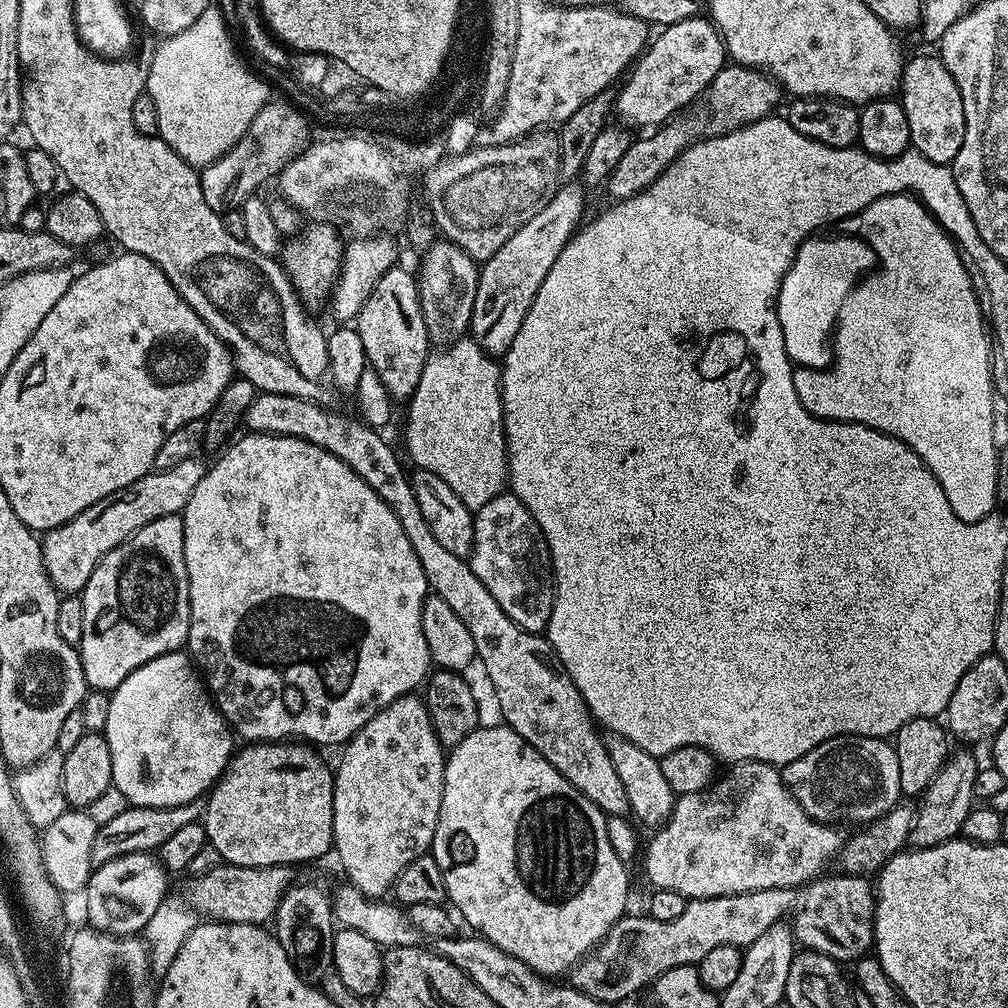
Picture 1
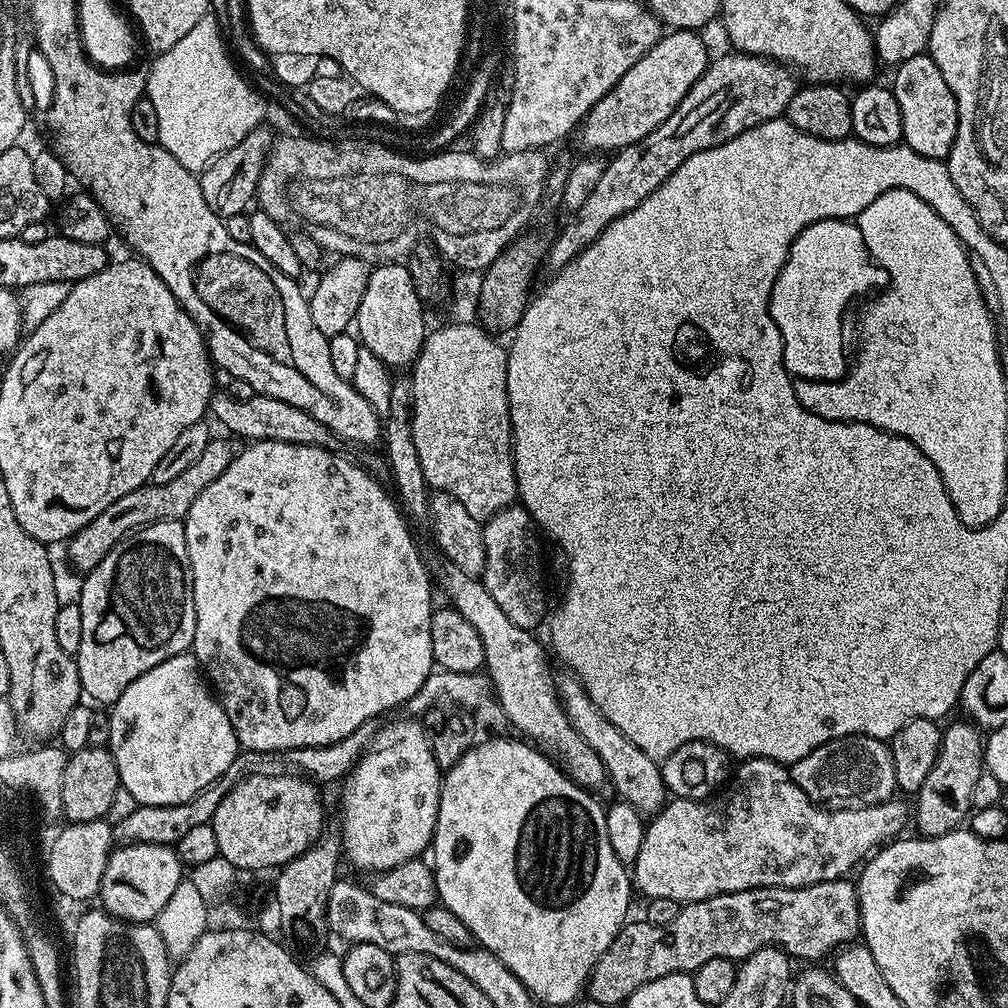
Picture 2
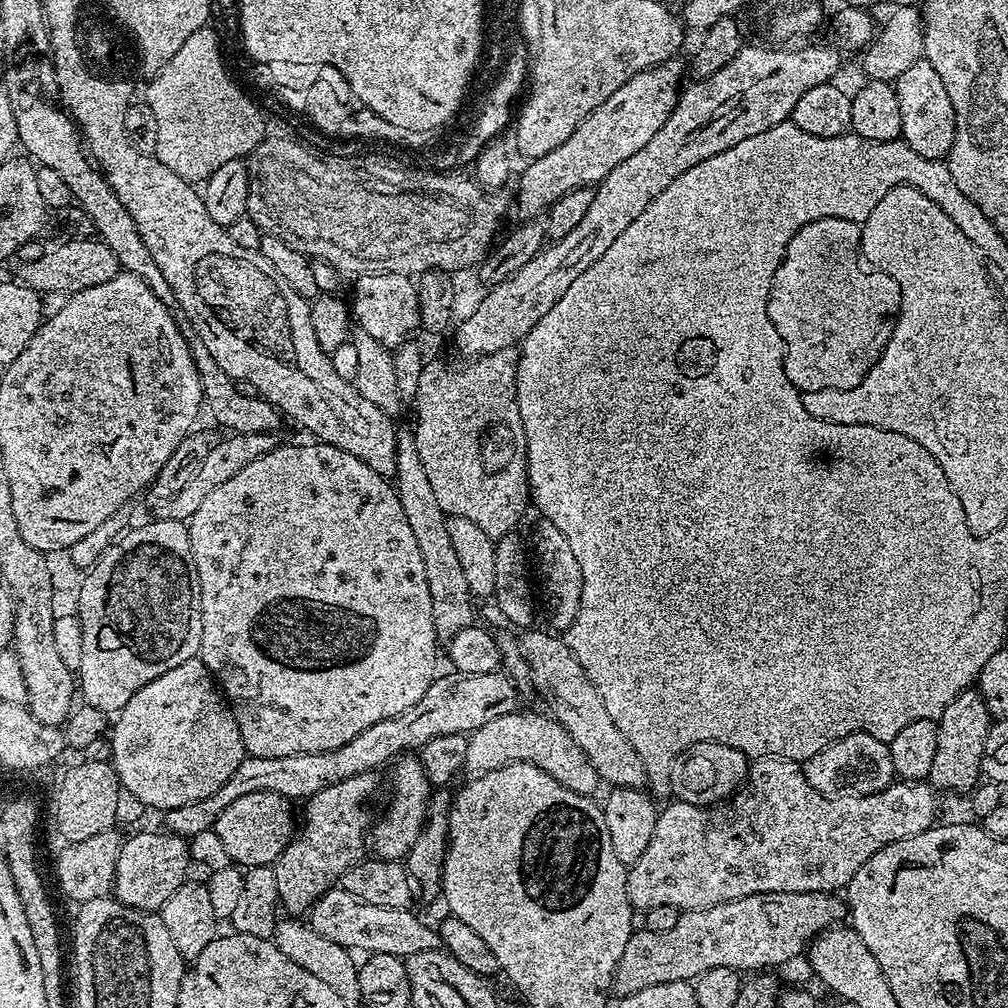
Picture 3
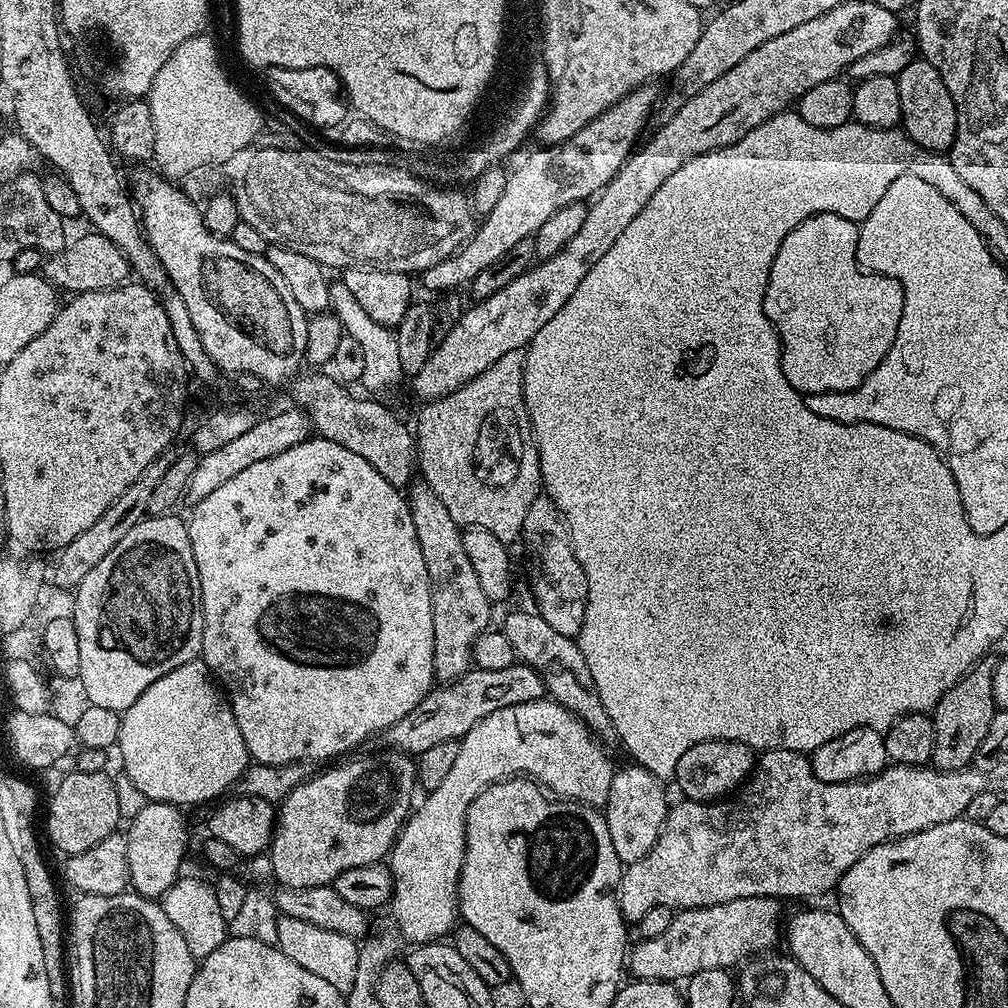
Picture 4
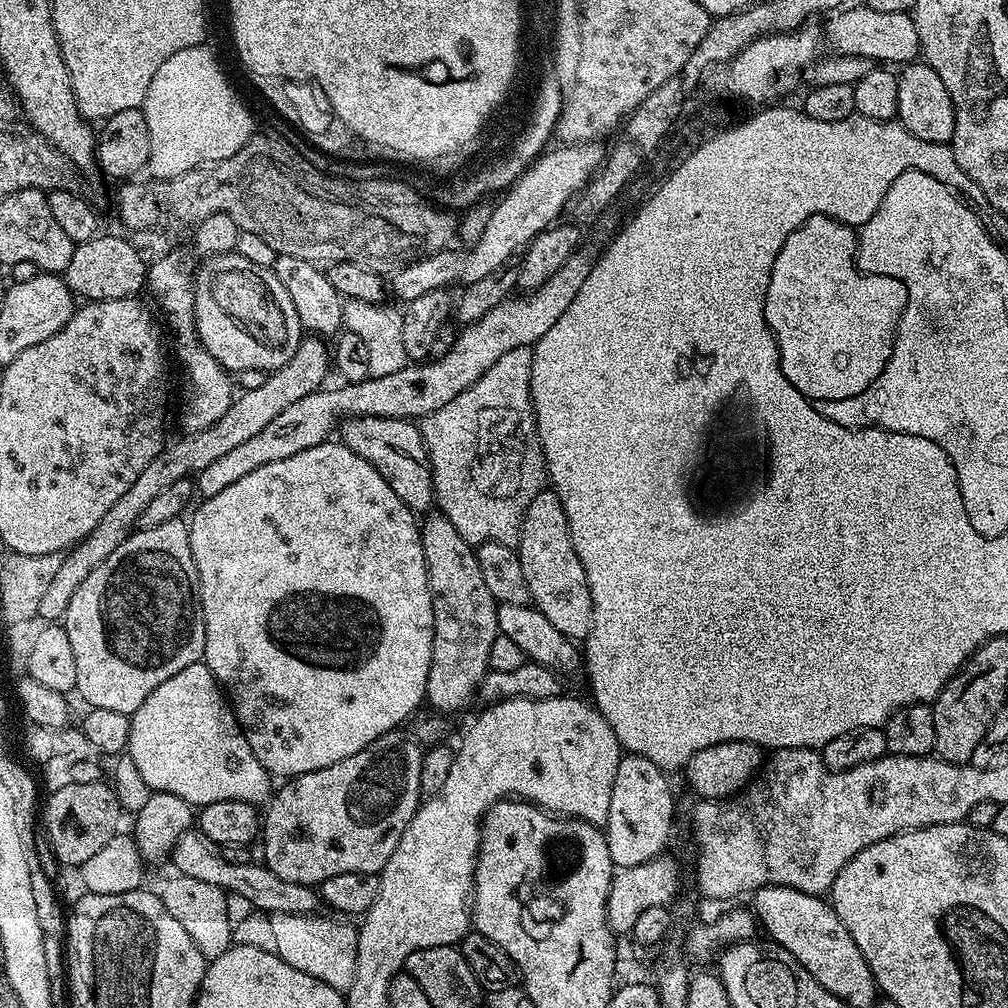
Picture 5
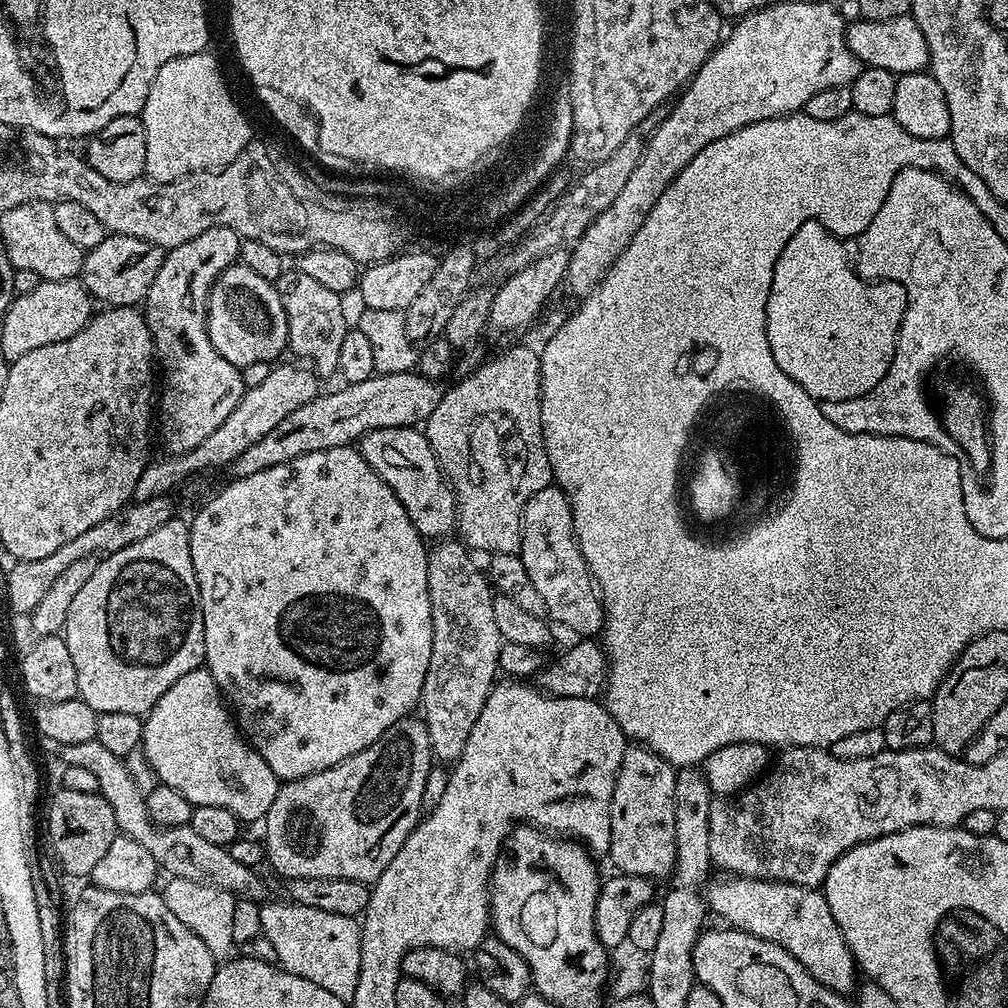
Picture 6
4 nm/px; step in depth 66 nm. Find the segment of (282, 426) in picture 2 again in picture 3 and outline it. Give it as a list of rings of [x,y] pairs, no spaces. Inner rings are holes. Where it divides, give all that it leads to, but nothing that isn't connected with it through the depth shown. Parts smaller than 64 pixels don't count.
[[[180,314],[176,316],[176,325],[181,334],[186,338],[186,342],[190,346],[190,354],[194,358],[194,366],[198,370],[198,378],[202,386],[202,394],[204,395],[203,407],[209,412],[222,427],[228,428],[229,433],[237,432],[271,432],[277,431],[276,427],[280,424],[281,409],[275,403],[266,401],[260,394],[251,396],[248,392],[236,388],[233,377],[226,370],[222,370],[222,366],[218,366],[218,362],[214,362],[214,357],[210,355],[210,350],[206,350],[206,346],[198,338],[198,334],[194,330],[191,322]]]

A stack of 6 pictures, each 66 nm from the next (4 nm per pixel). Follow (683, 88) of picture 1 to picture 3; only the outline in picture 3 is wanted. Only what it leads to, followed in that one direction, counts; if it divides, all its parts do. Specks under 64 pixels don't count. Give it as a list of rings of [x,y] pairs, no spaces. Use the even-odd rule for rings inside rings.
[[[678,59],[663,60],[660,64],[655,64],[652,68],[646,68],[631,76],[626,83],[618,86],[618,90],[614,90],[614,94],[610,94],[610,98],[606,98],[606,102],[602,102],[602,106],[594,109],[579,124],[574,130],[574,134],[570,134],[570,138],[566,138],[566,142],[562,142],[562,146],[529,159],[525,163],[528,165],[523,165],[518,176],[520,189],[516,192],[516,204],[520,207],[520,216],[525,218],[545,211],[554,201],[562,198],[562,194],[566,194],[574,188],[599,184],[606,178],[606,174],[610,174],[610,170],[614,170],[614,166],[618,166],[618,162],[624,162],[626,158],[630,158],[630,154],[642,150],[642,146],[646,146],[646,142],[650,142],[650,138],[654,138],[654,134],[658,134],[658,130],[662,130],[666,118],[670,118],[670,114],[676,108],[676,103],[680,101],[682,91],[680,79],[686,76],[686,64],[685,61],[683,64]]]

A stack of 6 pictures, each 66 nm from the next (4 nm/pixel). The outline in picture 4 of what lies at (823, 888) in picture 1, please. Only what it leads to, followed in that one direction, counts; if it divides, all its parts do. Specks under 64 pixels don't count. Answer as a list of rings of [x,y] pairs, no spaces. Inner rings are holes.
[[[751,896],[734,898],[734,902],[722,902],[705,908],[685,908],[672,917],[666,934],[658,938],[640,940],[631,949],[626,968],[637,980],[667,980],[680,982],[698,974],[698,970],[715,968],[731,969],[749,958],[767,953],[782,936],[781,901],[775,896]]]

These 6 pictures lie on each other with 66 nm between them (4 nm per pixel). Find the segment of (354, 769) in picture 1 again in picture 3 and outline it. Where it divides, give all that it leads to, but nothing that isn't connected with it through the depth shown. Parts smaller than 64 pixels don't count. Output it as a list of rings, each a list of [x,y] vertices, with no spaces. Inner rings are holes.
[[[401,755],[392,766],[392,801],[389,802],[384,817],[377,824],[375,821],[370,828],[371,851],[373,848],[376,851],[373,853],[381,860],[407,857],[410,846],[418,838],[424,828],[424,821],[430,815],[430,785],[419,755]]]

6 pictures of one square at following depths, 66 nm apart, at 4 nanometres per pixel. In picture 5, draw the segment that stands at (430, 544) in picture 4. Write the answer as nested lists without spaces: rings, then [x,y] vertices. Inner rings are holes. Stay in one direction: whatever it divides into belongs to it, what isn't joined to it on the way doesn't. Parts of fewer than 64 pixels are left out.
[[[442,514],[432,515],[425,515],[420,524],[422,554],[426,558],[434,610],[432,661],[426,700],[437,708],[433,708],[437,713],[445,714],[460,712],[471,702],[472,696],[474,700],[481,682],[490,671],[489,656],[498,635],[498,602],[486,587],[486,578],[482,578],[476,548],[468,544],[458,530],[454,530],[454,522]]]

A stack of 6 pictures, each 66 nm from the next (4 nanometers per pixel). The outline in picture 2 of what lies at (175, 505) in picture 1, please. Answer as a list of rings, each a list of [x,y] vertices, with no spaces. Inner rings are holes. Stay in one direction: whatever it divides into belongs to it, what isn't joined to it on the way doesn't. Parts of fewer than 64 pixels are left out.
[[[212,439],[206,450],[202,450],[202,458],[198,458],[198,462],[190,466],[190,470],[178,474],[178,478],[165,484],[149,482],[138,490],[130,490],[130,494],[118,498],[118,502],[111,504],[104,513],[98,514],[85,525],[70,541],[70,561],[76,572],[80,574],[93,572],[100,559],[118,541],[124,539],[133,530],[143,528],[145,524],[152,524],[156,520],[183,521],[190,506],[194,506],[194,498],[198,498],[198,494],[202,494],[202,490],[206,490],[206,486],[210,486],[210,482],[214,482],[214,478],[218,478],[218,474],[222,474],[236,456],[237,445],[232,445],[233,441],[228,440]]]

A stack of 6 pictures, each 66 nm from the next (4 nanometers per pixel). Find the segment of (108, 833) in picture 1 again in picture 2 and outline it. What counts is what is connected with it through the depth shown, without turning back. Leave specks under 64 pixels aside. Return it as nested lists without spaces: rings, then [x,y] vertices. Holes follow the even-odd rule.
[[[369,722],[358,726],[354,734],[346,734],[333,744],[326,746],[310,746],[309,748],[291,748],[288,752],[250,752],[241,751],[240,755],[230,762],[230,770],[222,774],[206,790],[202,790],[194,798],[186,802],[178,802],[170,806],[150,806],[149,804],[137,806],[132,814],[123,820],[112,824],[113,845],[125,844],[166,844],[175,846],[189,830],[194,830],[203,824],[211,824],[214,810],[218,810],[218,802],[226,798],[226,794],[239,780],[261,774],[299,774],[317,785],[332,784],[343,781],[344,777],[352,771],[353,766],[360,761],[367,747],[376,734],[377,725]]]

